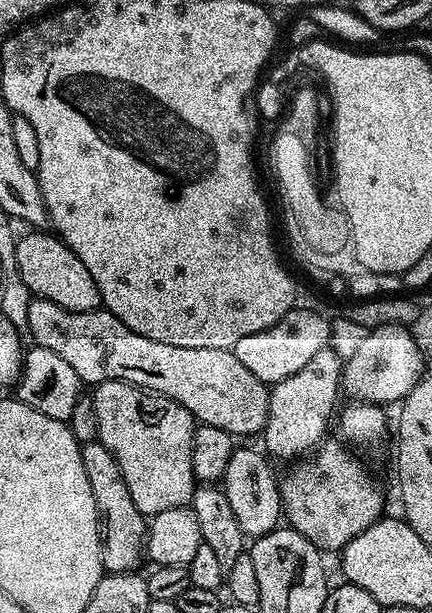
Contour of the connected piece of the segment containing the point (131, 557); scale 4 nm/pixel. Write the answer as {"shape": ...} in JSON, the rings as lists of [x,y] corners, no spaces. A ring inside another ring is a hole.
{"shape":[[[101,441],[84,443],[81,455],[83,472],[87,472],[87,481],[91,484],[91,492],[95,496],[101,524],[101,565],[111,574],[128,574],[136,571],[140,567],[137,565],[140,564],[141,558],[143,562],[146,515],[141,514],[139,508],[135,508],[115,456],[111,456],[111,452]]]}

